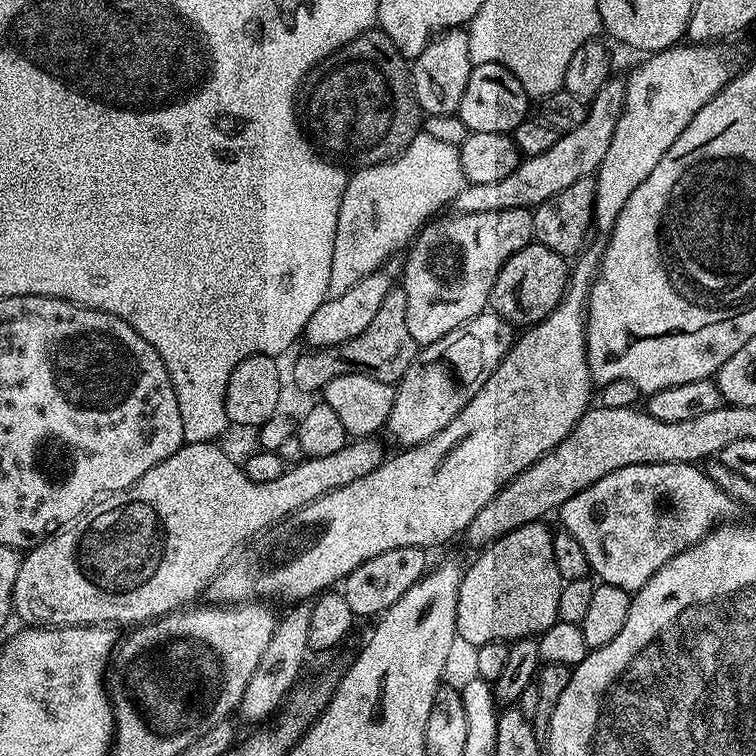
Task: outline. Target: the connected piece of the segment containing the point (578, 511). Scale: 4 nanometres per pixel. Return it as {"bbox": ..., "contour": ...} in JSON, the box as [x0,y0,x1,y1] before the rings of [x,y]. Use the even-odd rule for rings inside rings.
{"bbox":[558,464,734,594],"contour":[[[639,464],[626,466],[622,470],[614,470],[614,474],[606,474],[606,478],[598,478],[586,490],[574,494],[558,509],[558,517],[563,531],[578,538],[578,546],[586,553],[588,567],[593,573],[600,575],[599,579],[610,586],[618,586],[629,594],[634,594],[670,558],[682,554],[690,546],[694,546],[702,537],[713,531],[734,508],[734,501],[696,464]]]}

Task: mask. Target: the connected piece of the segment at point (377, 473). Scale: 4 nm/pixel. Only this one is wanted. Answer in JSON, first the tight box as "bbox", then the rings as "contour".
{"bbox":[206,250,601,602],"contour":[[[585,250],[579,253],[578,259],[575,261],[577,264],[574,264],[570,272],[568,289],[564,291],[564,297],[560,299],[558,307],[542,322],[525,327],[521,331],[524,333],[521,336],[519,333],[515,337],[512,347],[502,358],[497,369],[490,374],[490,378],[486,380],[485,385],[478,390],[478,394],[474,394],[474,398],[470,398],[470,402],[466,402],[466,406],[462,411],[446,427],[438,430],[438,434],[434,434],[434,438],[430,438],[421,444],[416,444],[413,448],[397,451],[397,456],[389,455],[383,464],[378,465],[374,470],[370,470],[370,474],[366,474],[366,478],[358,478],[358,482],[350,482],[350,486],[330,490],[322,498],[302,506],[297,512],[286,517],[285,520],[279,520],[271,528],[261,532],[247,547],[237,551],[229,559],[228,563],[221,568],[219,574],[208,583],[206,596],[209,597],[207,599],[212,602],[243,602],[253,598],[271,598],[273,601],[288,600],[287,602],[299,602],[315,597],[333,586],[339,585],[344,577],[349,576],[358,566],[362,566],[362,562],[374,558],[374,554],[382,554],[386,550],[394,550],[398,546],[418,546],[425,550],[432,550],[435,544],[444,544],[447,540],[454,539],[459,532],[460,535],[467,533],[470,522],[474,522],[474,514],[478,514],[478,510],[482,510],[482,506],[486,506],[486,502],[490,502],[490,498],[494,498],[494,494],[498,494],[503,490],[514,477],[522,474],[522,470],[526,470],[531,464],[538,462],[538,458],[542,458],[550,449],[558,446],[558,442],[562,442],[562,438],[566,438],[566,434],[570,434],[570,430],[574,430],[574,426],[582,418],[582,414],[587,412],[590,407],[588,399],[592,396],[594,385],[592,375],[588,369],[588,355],[586,354],[586,338],[584,334],[588,315],[588,291],[592,289],[592,282],[596,279],[596,274],[600,267],[600,257],[601,253],[599,251]]]}

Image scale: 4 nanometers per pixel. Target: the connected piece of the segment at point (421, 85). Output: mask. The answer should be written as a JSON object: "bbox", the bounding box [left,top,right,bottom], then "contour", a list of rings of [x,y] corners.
{"bbox":[411,27,474,118],"contour":[[[463,27],[445,28],[433,35],[427,46],[411,61],[412,93],[421,113],[435,118],[438,114],[456,115],[462,102],[462,94],[466,90],[466,82],[470,82],[470,74],[474,65],[470,58],[470,38]]]}

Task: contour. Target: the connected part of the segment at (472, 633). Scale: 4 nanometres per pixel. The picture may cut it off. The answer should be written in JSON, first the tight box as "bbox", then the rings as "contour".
{"bbox":[456,522,561,646],"contour":[[[537,522],[535,524],[523,524],[518,526],[514,530],[507,532],[505,536],[499,536],[498,539],[492,544],[487,545],[479,553],[480,556],[472,565],[467,565],[464,568],[464,577],[460,583],[460,589],[458,590],[458,614],[456,615],[456,635],[461,641],[464,640],[471,646],[479,646],[486,642],[498,642],[499,640],[505,642],[511,642],[513,640],[523,640],[525,638],[539,637],[540,633],[552,624],[556,623],[556,615],[558,614],[558,594],[560,593],[561,578],[558,574],[558,566],[554,562],[554,542],[552,541],[554,532],[553,529],[547,528],[547,523]]]}

